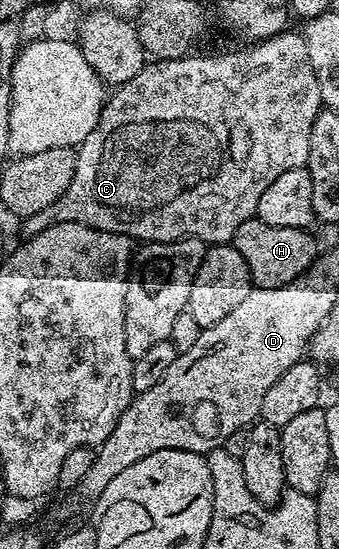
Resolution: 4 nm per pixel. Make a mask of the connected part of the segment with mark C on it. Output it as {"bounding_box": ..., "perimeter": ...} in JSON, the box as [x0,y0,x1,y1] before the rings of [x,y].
{"bounding_box":[24,29,323,245],"perimeter":[[[294,29],[280,31],[270,39],[254,42],[246,51],[233,51],[230,55],[197,55],[190,53],[185,58],[175,60],[153,59],[146,62],[145,67],[131,81],[120,84],[113,96],[104,100],[101,117],[95,129],[87,133],[87,137],[76,148],[77,164],[75,177],[71,177],[71,185],[47,209],[28,216],[24,220],[26,236],[37,235],[56,223],[82,223],[107,233],[119,233],[134,241],[147,243],[173,243],[177,239],[198,239],[206,245],[232,244],[235,233],[243,221],[254,218],[257,214],[259,197],[275,181],[275,177],[287,173],[287,169],[305,167],[309,161],[311,149],[311,125],[315,125],[315,117],[323,109],[323,83],[317,80],[318,68],[313,66],[313,56],[309,53],[309,41],[304,34]]]}

